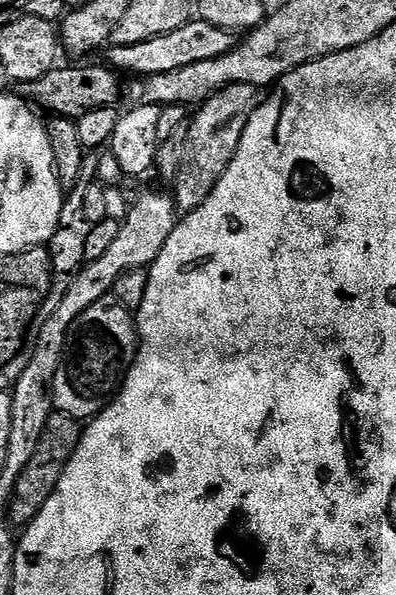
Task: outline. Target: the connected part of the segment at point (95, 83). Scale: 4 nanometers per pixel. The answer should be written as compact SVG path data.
M91 62L80 63L83 64L80 68L56 66L49 74L41 74L41 78L33 82L19 84L17 94L22 100L44 113L51 116L64 116L66 120L74 121L78 121L80 116L89 114L89 110L114 105L115 99L121 96L121 84L119 88L119 80L115 77L118 75L102 63L101 65L87 63Z

